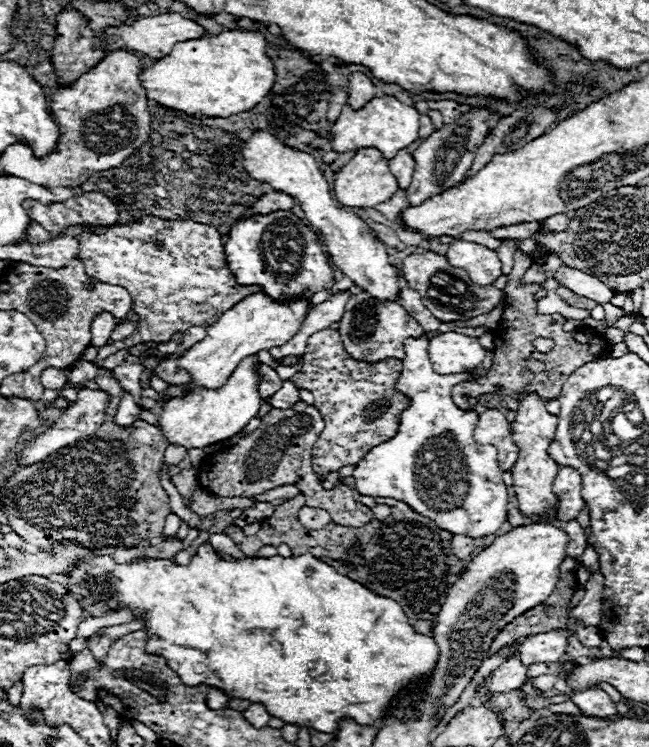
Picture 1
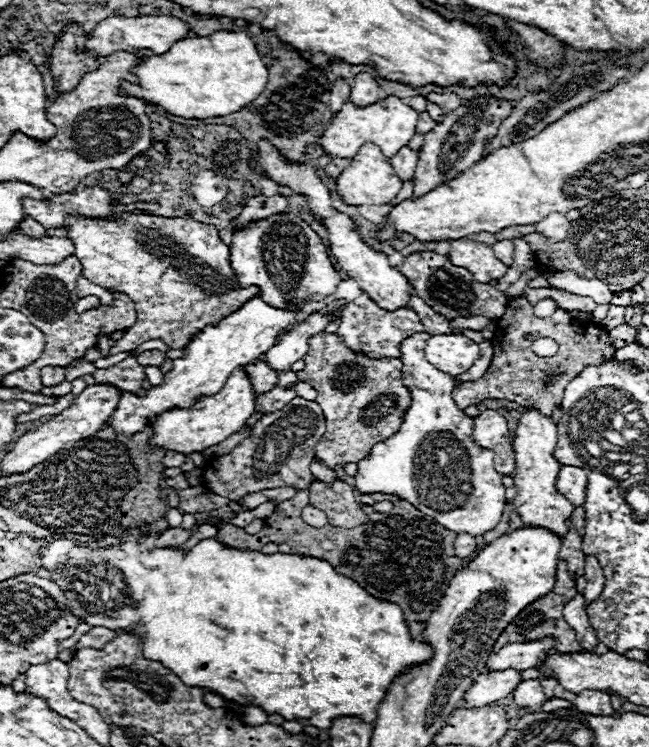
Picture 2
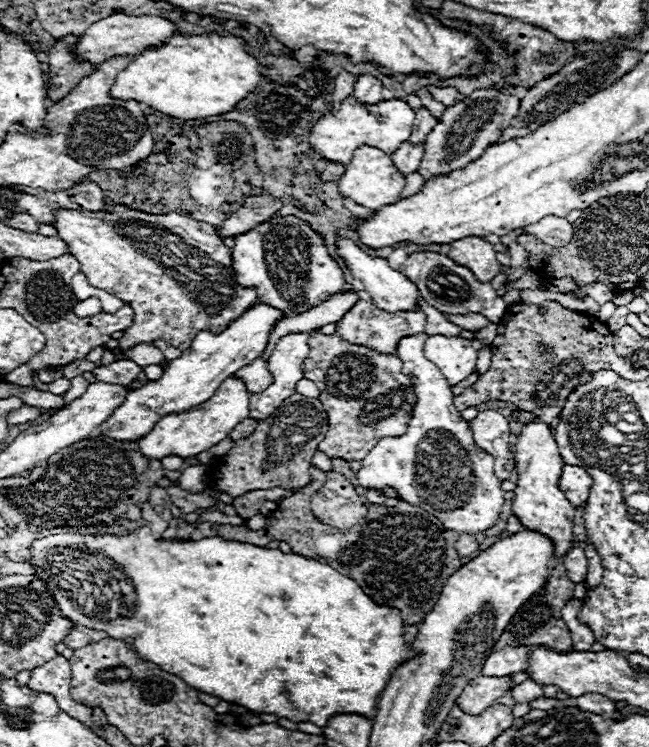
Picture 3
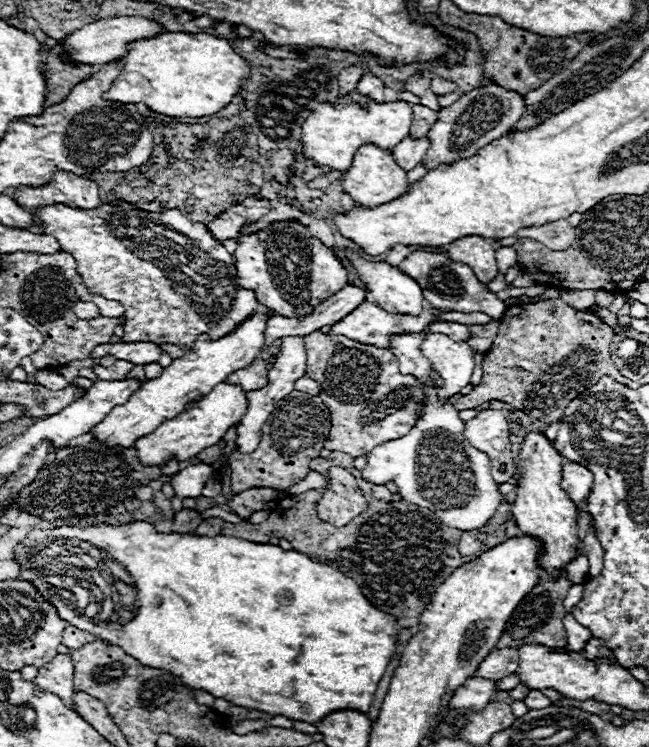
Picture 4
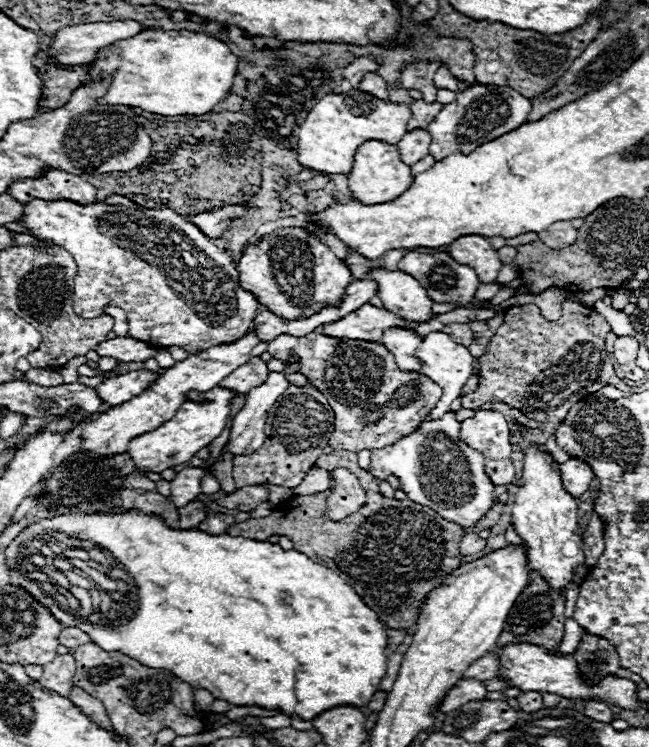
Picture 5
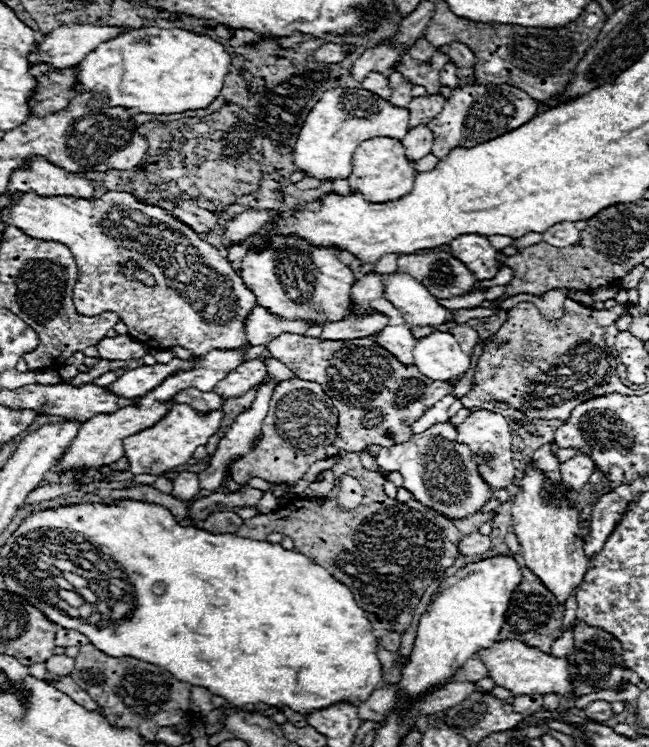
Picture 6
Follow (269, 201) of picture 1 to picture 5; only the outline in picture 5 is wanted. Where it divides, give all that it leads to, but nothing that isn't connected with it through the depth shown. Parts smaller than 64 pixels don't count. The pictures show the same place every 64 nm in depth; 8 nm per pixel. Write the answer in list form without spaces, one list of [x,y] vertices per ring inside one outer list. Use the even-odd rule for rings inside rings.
[[[224,206],[218,210],[206,210],[206,212],[188,216],[188,220],[194,222],[206,236],[218,238],[226,230],[230,220],[234,216],[242,216],[242,214],[244,214],[244,206]]]

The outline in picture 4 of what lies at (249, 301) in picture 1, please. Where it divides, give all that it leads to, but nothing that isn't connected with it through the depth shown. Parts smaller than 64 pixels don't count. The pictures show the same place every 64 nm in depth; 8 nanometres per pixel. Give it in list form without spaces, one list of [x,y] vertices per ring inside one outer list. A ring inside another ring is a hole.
[[[254,314],[234,334],[222,340],[206,342],[206,336],[200,336],[192,350],[188,350],[182,358],[176,358],[168,368],[162,370],[158,378],[144,382],[142,388],[136,390],[126,404],[120,404],[114,410],[110,410],[110,414],[98,426],[94,426],[90,434],[94,436],[94,440],[106,446],[132,446],[140,436],[150,434],[164,420],[170,420],[176,414],[180,414],[188,402],[208,394],[216,384],[224,382],[228,374],[248,366],[260,352],[260,346],[264,344],[264,328],[266,314]]]

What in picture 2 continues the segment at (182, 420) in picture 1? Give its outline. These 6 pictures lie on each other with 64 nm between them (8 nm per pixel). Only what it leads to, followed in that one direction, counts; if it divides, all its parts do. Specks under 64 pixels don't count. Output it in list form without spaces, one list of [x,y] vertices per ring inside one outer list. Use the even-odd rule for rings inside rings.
[[[238,368],[234,370],[234,374],[230,374],[230,378],[226,380],[226,386],[222,386],[218,394],[206,396],[190,408],[182,408],[182,410],[174,408],[160,414],[154,422],[154,436],[150,444],[162,450],[174,450],[186,456],[192,452],[204,452],[206,448],[220,444],[230,434],[238,432],[252,414],[254,414],[254,390],[250,380],[246,378],[246,372]]]

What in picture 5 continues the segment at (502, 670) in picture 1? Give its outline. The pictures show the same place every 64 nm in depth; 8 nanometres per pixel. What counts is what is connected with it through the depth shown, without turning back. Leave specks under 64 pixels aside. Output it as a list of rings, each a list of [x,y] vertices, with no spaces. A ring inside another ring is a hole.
[[[460,680],[452,690],[448,690],[446,698],[440,702],[438,712],[450,712],[470,700],[480,700],[486,698],[486,688],[480,680]]]

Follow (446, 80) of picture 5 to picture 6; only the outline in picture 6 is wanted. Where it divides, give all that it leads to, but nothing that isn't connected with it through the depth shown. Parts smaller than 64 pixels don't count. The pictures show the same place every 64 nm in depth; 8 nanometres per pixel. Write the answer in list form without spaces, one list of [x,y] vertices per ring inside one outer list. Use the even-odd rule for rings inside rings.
[[[448,62],[442,70],[440,70],[440,84],[442,86],[450,86],[450,88],[456,88],[460,84],[458,80],[458,74],[456,74],[456,66],[452,62]]]

